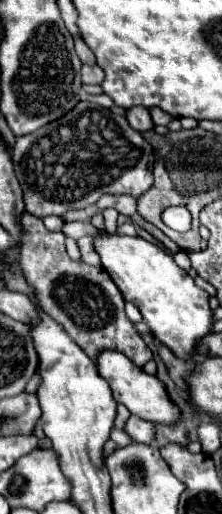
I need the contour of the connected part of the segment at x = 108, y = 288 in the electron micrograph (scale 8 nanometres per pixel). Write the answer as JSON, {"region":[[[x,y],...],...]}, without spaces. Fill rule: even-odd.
{"region":[[[24,213],[22,227],[24,241],[20,249],[20,267],[24,271],[24,277],[36,289],[38,301],[44,311],[64,325],[66,333],[84,349],[84,353],[96,359],[100,351],[114,349],[124,353],[140,367],[150,361],[152,351],[146,347],[146,343],[126,317],[124,297],[110,275],[100,267],[72,261],[66,253],[64,235],[60,231],[48,231],[42,219]]]}

